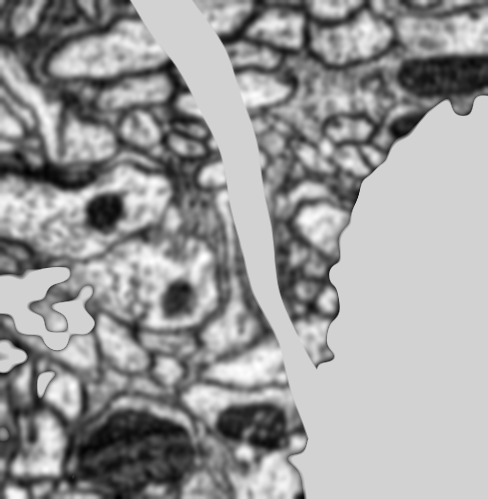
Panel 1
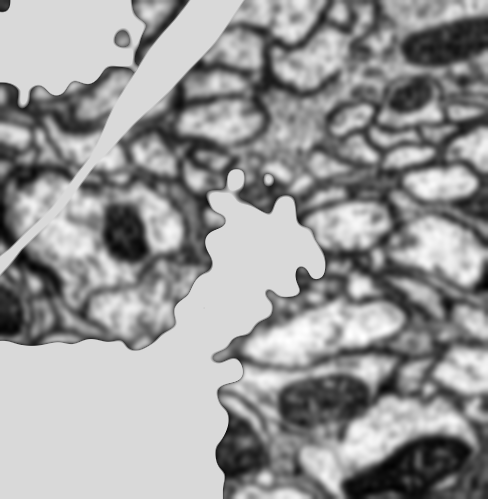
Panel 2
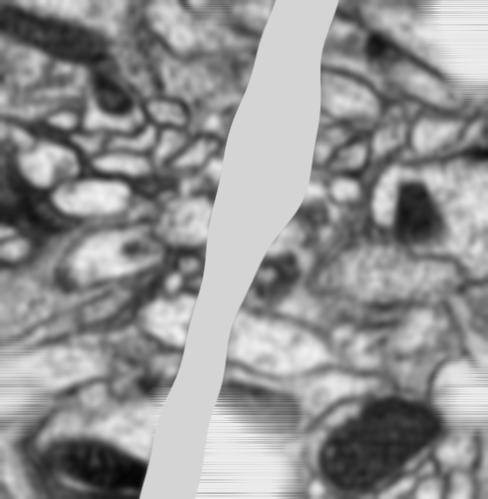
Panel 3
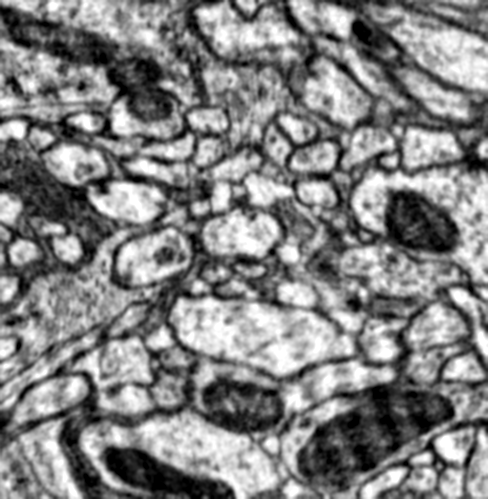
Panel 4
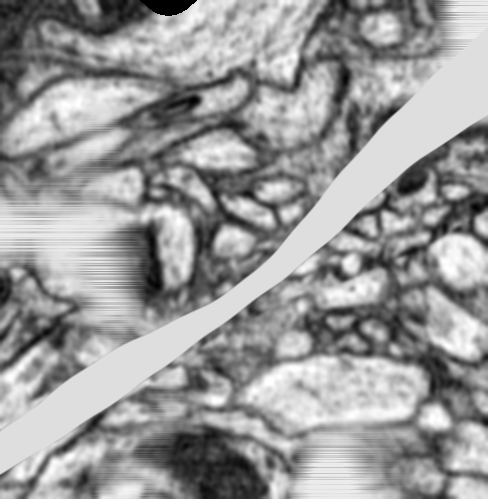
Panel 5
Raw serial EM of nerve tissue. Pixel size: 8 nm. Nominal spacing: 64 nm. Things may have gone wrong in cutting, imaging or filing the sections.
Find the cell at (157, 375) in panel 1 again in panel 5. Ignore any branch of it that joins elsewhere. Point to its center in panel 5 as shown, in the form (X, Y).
(213, 389)

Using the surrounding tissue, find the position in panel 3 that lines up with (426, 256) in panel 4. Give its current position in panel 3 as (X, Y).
(421, 253)

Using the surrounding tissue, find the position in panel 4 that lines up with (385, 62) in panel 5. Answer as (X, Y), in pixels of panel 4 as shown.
(158, 9)

